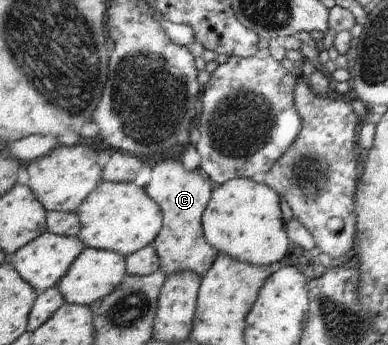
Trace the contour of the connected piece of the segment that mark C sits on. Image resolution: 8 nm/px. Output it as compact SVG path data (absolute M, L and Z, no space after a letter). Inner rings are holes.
M172 159L156 163L151 169L150 177L145 188L164 213L163 227L153 243L161 259L164 273L169 276L181 271L193 271L203 278L220 254L207 241L202 225L203 214L209 207L216 184L209 181L209 176L204 177L199 173L199 169L188 171L181 161Z

